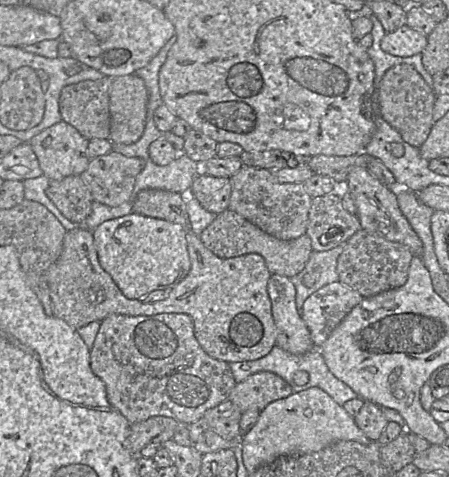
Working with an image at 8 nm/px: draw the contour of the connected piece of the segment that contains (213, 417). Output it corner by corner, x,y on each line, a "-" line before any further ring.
226,400
205,412
202,419
217,434
230,441
240,441
240,419
242,411
230,400

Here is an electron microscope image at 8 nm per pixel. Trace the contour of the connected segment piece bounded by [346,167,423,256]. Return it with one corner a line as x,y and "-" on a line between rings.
365,167
353,169
348,175
346,184
355,202
356,216
361,229
388,241
400,243
406,246
414,256
421,256
422,241
402,214
395,192
379,182

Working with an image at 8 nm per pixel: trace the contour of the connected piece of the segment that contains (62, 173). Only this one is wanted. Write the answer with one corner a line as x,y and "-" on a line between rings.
59,121
29,140
39,166
50,180
79,176
88,167
88,141
74,127

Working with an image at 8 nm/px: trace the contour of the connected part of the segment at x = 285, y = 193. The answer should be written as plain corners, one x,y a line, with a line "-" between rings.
242,166
229,179
231,179
232,191
228,208
278,239
296,239
306,234
312,197
305,191
303,183
279,182
273,170
252,166

